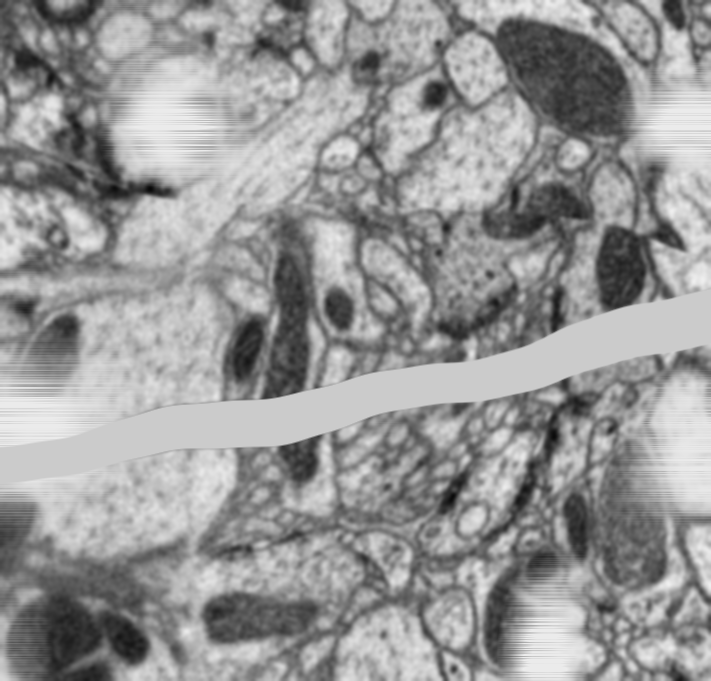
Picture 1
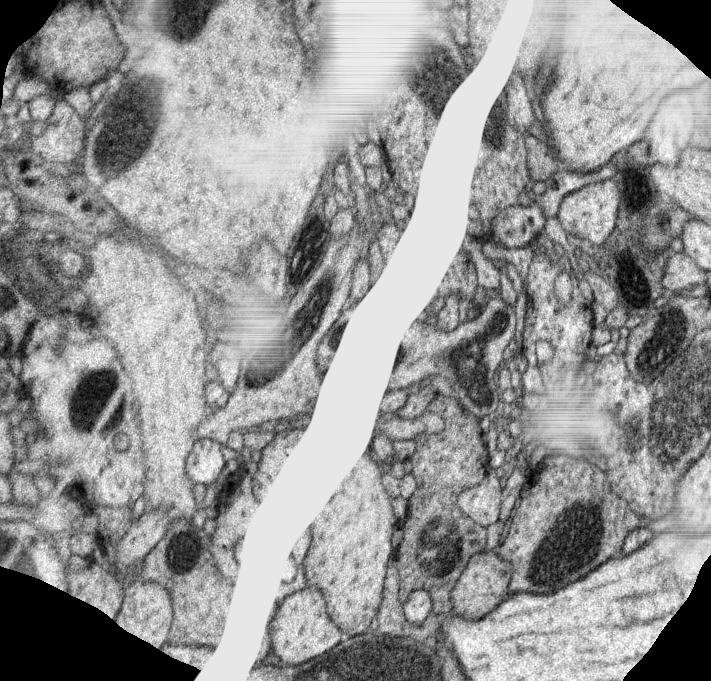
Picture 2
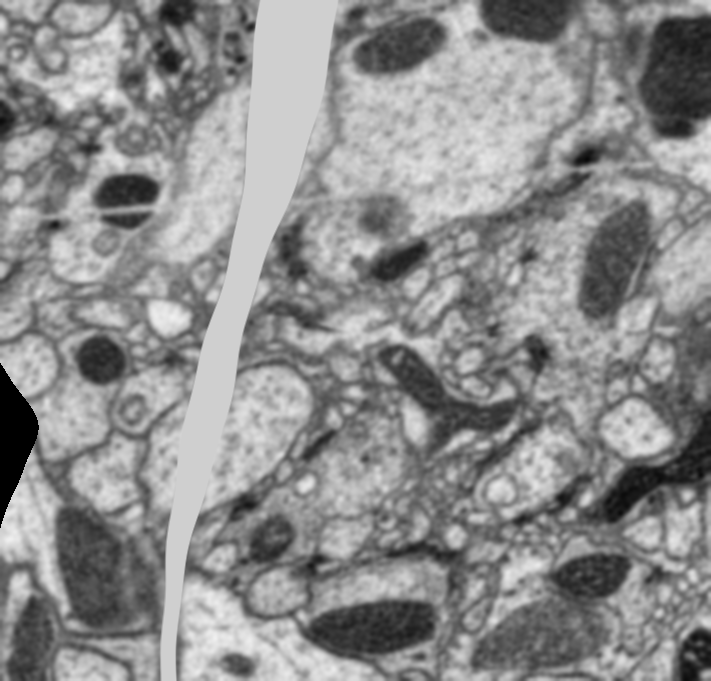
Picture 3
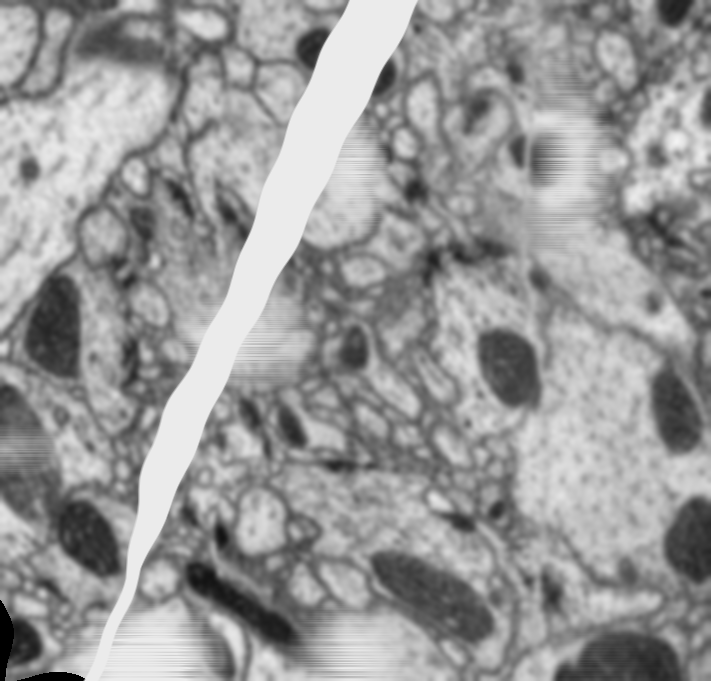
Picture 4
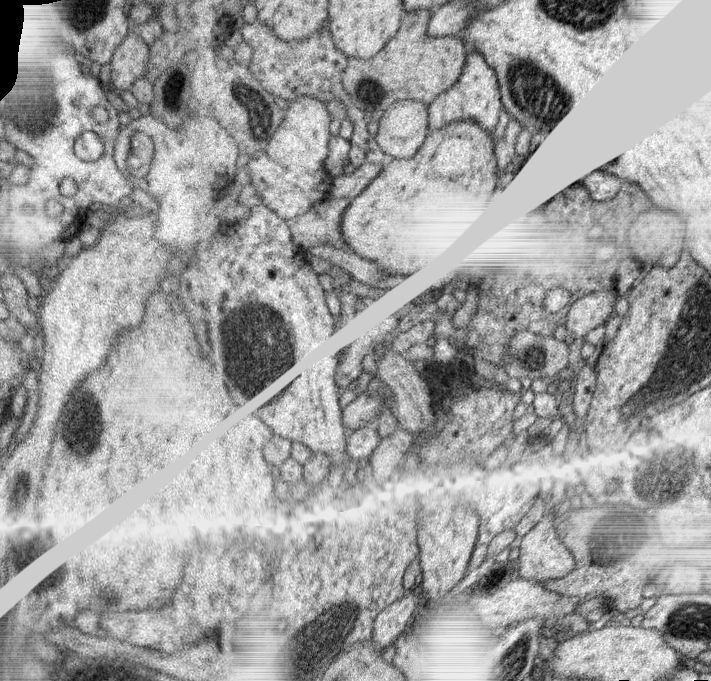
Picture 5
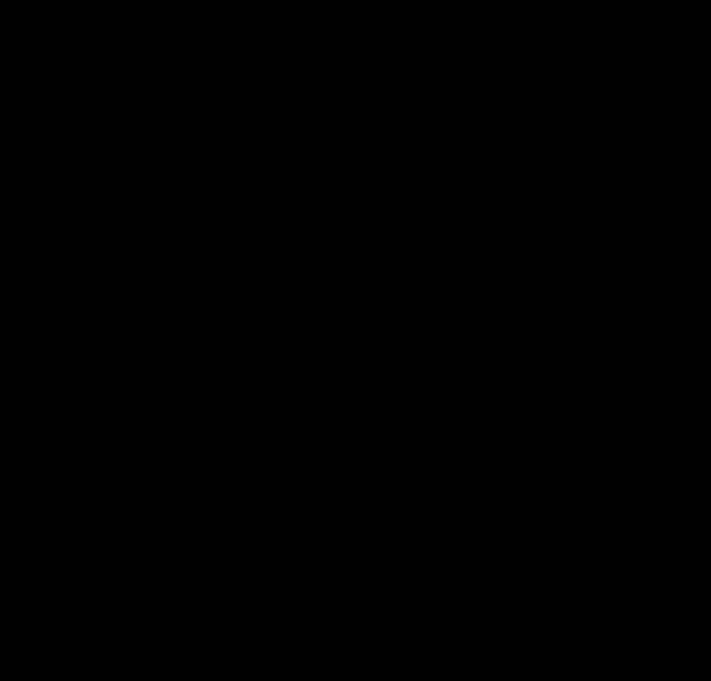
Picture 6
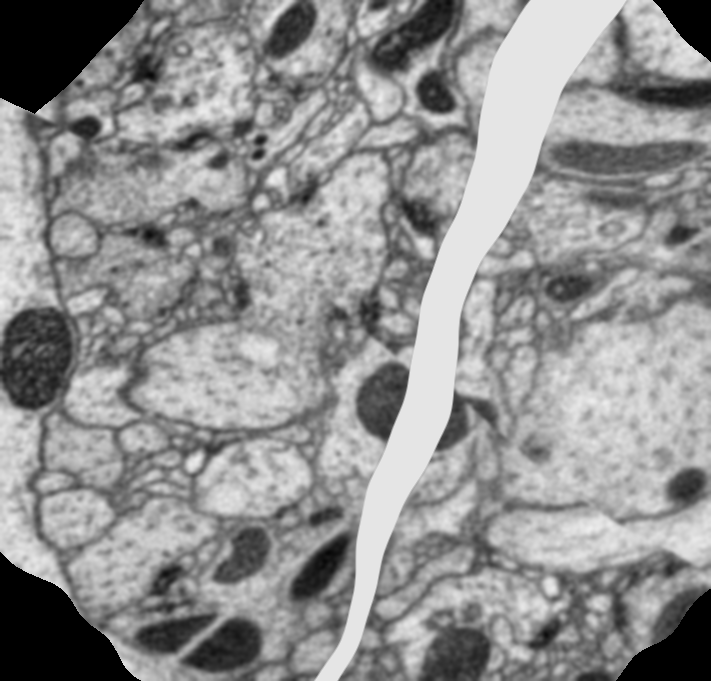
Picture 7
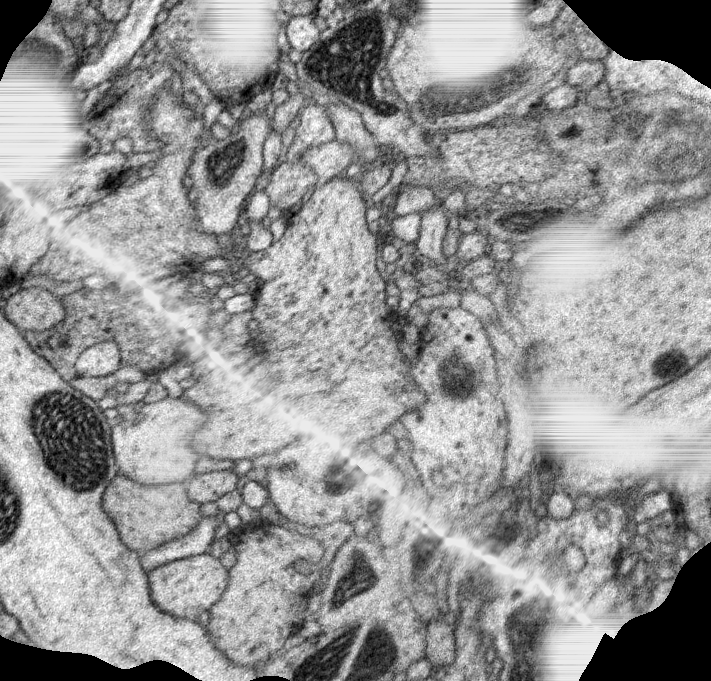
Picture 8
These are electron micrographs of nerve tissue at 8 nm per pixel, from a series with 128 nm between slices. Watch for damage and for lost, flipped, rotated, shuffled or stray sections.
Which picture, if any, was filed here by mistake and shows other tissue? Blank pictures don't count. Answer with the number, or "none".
none

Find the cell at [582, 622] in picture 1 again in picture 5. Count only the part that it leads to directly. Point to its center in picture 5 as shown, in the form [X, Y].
[542, 560]

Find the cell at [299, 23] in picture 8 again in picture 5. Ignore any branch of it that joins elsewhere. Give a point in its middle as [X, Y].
[498, 672]

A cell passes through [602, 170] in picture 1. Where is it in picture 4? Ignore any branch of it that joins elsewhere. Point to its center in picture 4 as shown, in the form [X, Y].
[103, 238]

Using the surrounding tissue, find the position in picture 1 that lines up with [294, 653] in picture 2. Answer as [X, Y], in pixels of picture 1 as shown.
[484, 46]

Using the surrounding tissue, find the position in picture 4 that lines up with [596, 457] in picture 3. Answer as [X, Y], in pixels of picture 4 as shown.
[237, 502]

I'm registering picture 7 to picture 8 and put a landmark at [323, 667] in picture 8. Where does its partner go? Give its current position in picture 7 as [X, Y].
[165, 635]

